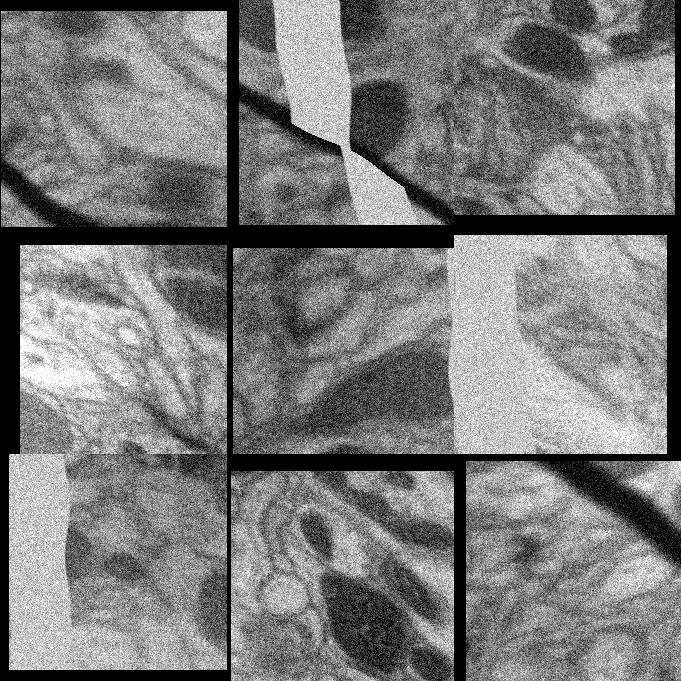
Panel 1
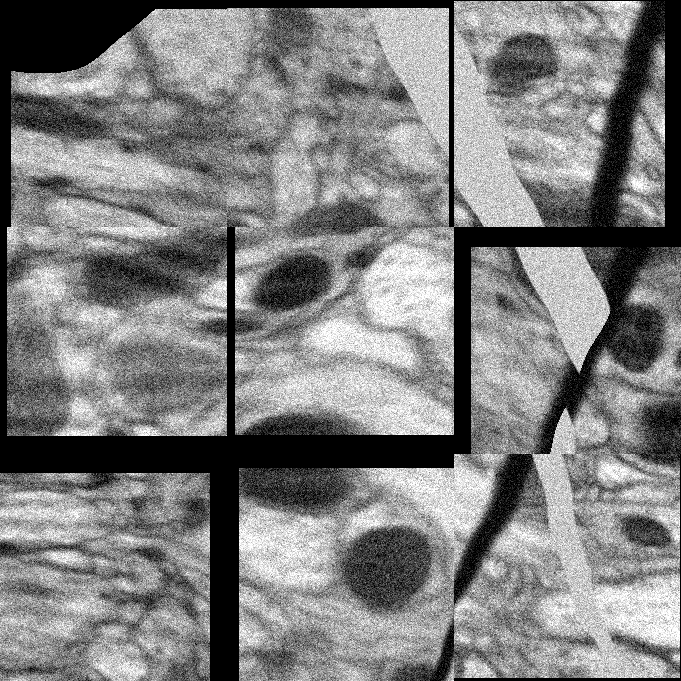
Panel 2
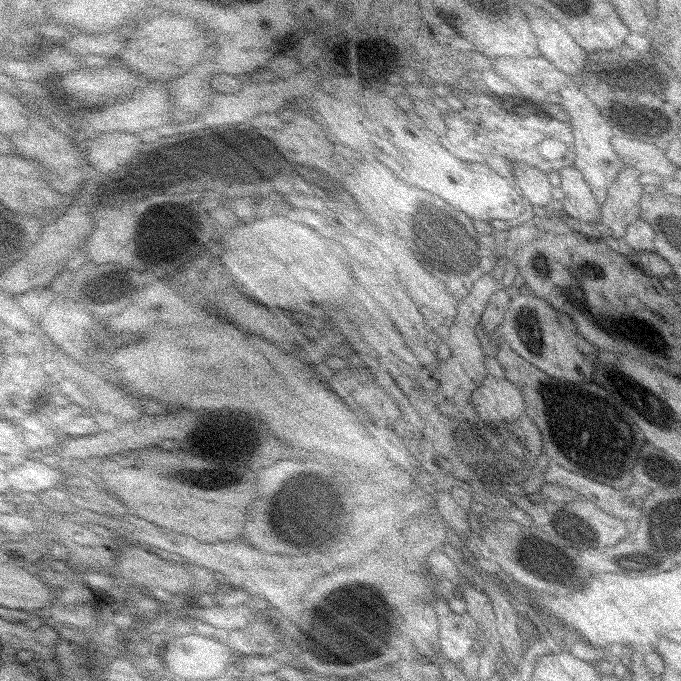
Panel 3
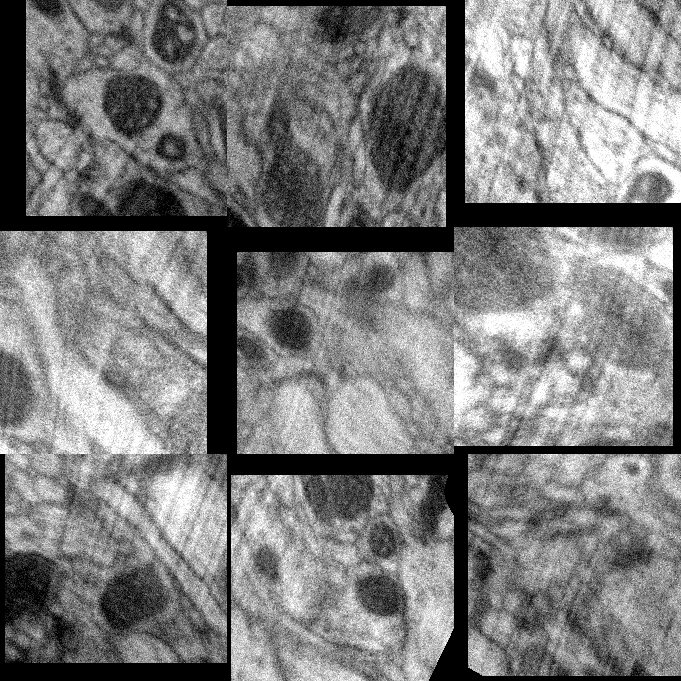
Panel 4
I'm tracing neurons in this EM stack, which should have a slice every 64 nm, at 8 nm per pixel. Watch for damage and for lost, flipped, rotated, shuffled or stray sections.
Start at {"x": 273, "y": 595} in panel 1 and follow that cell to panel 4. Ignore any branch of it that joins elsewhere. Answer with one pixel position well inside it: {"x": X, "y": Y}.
{"x": 56, "y": 137}

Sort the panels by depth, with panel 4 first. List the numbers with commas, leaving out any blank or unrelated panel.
4, 2, 3, 1

